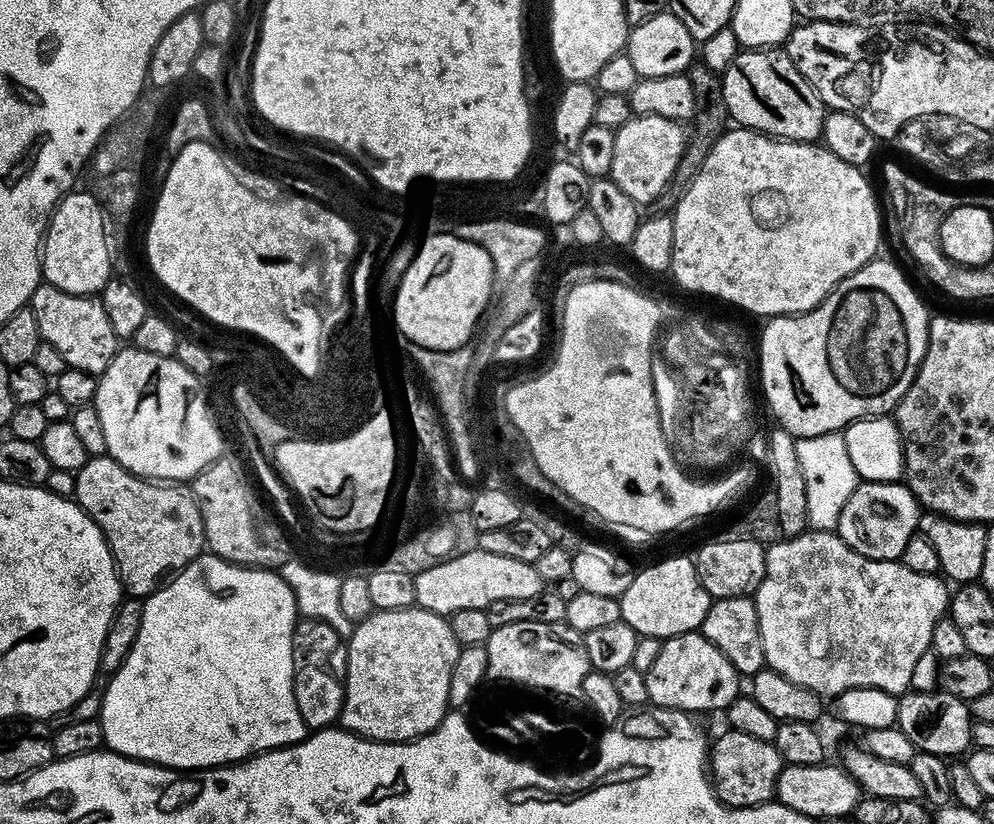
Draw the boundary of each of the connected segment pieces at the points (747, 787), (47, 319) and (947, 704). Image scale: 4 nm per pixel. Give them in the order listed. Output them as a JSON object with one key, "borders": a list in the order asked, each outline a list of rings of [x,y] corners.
{"borders":[[[[724,730],[710,744],[712,791],[730,808],[757,808],[760,804],[769,803],[775,797],[778,774],[784,765],[773,741],[753,738],[751,734]]],[[[41,282],[34,290],[30,307],[38,320],[41,341],[54,346],[67,367],[97,374],[108,369],[108,363],[118,351],[118,337],[114,334],[114,326],[110,326],[110,318],[106,318],[103,299],[75,296]]],[[[909,690],[899,697],[895,709],[895,727],[900,728],[902,734],[906,734],[906,738],[910,738],[913,746],[921,752],[938,754],[945,758],[960,758],[973,747],[972,715],[968,713],[965,700],[954,694],[943,690],[931,692]]]]}

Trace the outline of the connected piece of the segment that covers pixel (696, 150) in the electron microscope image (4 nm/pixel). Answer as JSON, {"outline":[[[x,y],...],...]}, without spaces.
{"outline":[[[702,62],[693,63],[688,71],[691,78],[691,85],[694,89],[695,114],[692,120],[694,130],[690,132],[689,138],[685,143],[682,158],[679,159],[678,166],[675,167],[675,172],[672,175],[672,180],[667,187],[664,188],[662,194],[651,201],[646,206],[646,212],[652,215],[652,218],[671,215],[677,208],[678,202],[685,196],[686,190],[689,188],[689,183],[697,176],[698,170],[705,161],[706,154],[713,148],[717,138],[723,135],[728,123],[727,118],[728,108],[725,105],[724,87],[721,77],[709,70]]]}

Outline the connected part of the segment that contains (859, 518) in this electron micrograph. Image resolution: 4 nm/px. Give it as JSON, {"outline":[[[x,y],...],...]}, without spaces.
{"outline":[[[857,483],[854,494],[842,506],[835,531],[858,554],[871,560],[899,560],[906,542],[917,532],[921,507],[907,483],[874,484]]]}

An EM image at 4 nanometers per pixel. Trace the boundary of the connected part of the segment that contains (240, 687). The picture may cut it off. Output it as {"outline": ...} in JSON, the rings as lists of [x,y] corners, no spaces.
{"outline":[[[201,554],[144,600],[138,638],[130,654],[124,659],[123,666],[107,681],[108,688],[103,689],[104,707],[99,722],[104,731],[104,744],[119,756],[128,756],[131,760],[146,760],[150,764],[163,764],[165,768],[177,770],[199,770],[234,764],[247,760],[258,752],[268,752],[272,748],[285,748],[288,744],[302,742],[309,735],[310,729],[302,720],[295,701],[297,658],[293,652],[293,636],[297,623],[296,599],[279,571],[246,568],[242,564],[231,564],[211,554]]]}

